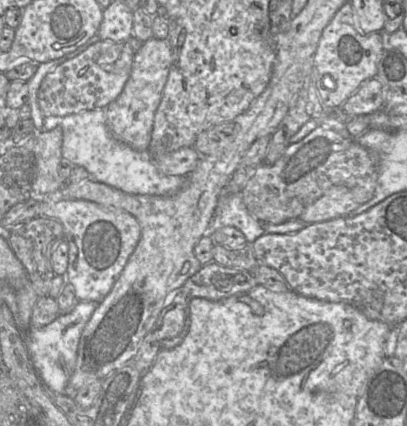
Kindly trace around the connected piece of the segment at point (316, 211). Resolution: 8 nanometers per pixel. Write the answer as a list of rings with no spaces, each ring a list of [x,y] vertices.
[[[334,186],[309,205],[298,219],[307,224],[329,221],[350,215],[359,204],[345,186]]]

